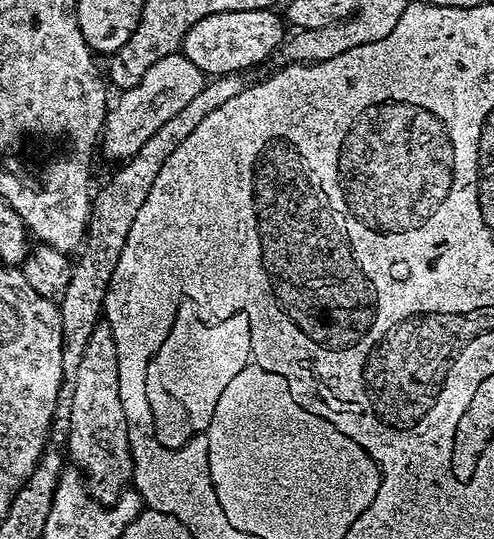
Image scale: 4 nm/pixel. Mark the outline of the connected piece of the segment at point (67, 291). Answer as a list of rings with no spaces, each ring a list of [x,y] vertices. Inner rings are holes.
[[[226,71],[219,74],[218,78],[211,78],[202,91],[196,95],[183,109],[170,117],[144,145],[138,153],[127,158],[124,164],[104,186],[97,192],[96,205],[94,209],[93,228],[87,233],[86,244],[83,246],[84,254],[80,261],[75,262],[72,270],[72,278],[65,289],[62,290],[63,297],[66,297],[68,307],[68,345],[76,352],[76,355],[83,354],[84,348],[93,333],[97,332],[99,323],[105,316],[104,304],[108,301],[108,288],[113,288],[118,259],[122,259],[122,251],[126,247],[126,239],[133,230],[134,222],[142,207],[145,205],[146,197],[150,193],[166,159],[174,153],[179,146],[218,107],[235,101],[243,89],[247,88],[248,81],[238,71]],[[88,245],[88,246],[87,246]],[[101,316],[101,317],[100,317]]]

